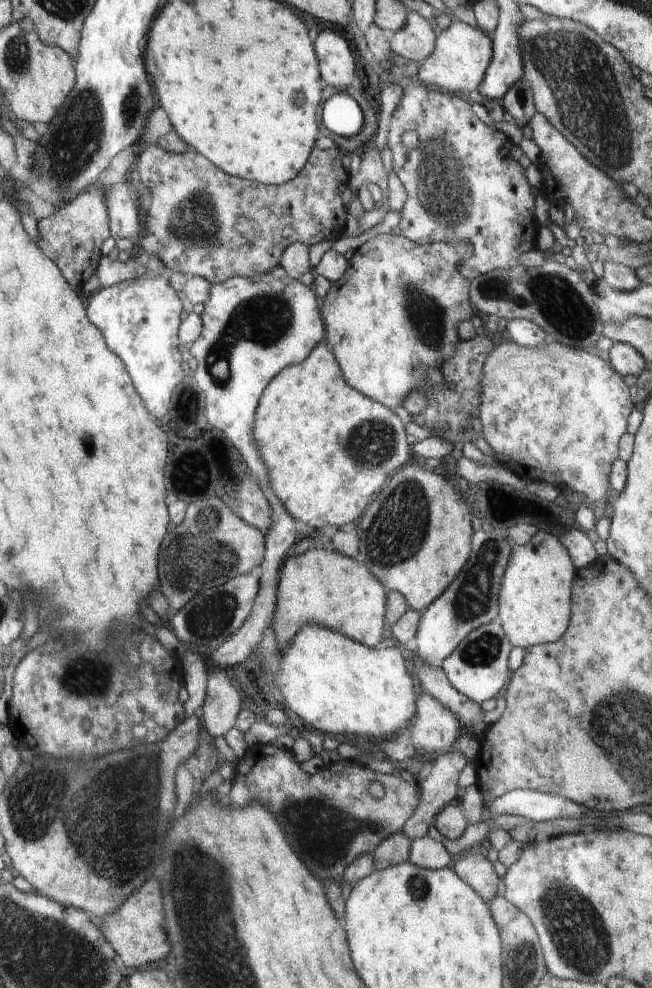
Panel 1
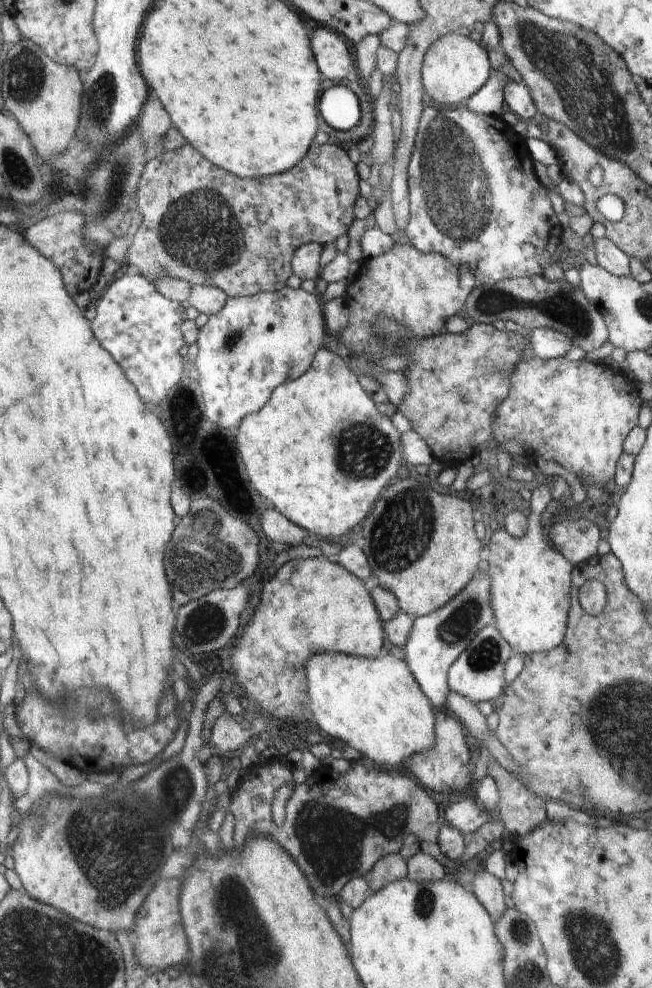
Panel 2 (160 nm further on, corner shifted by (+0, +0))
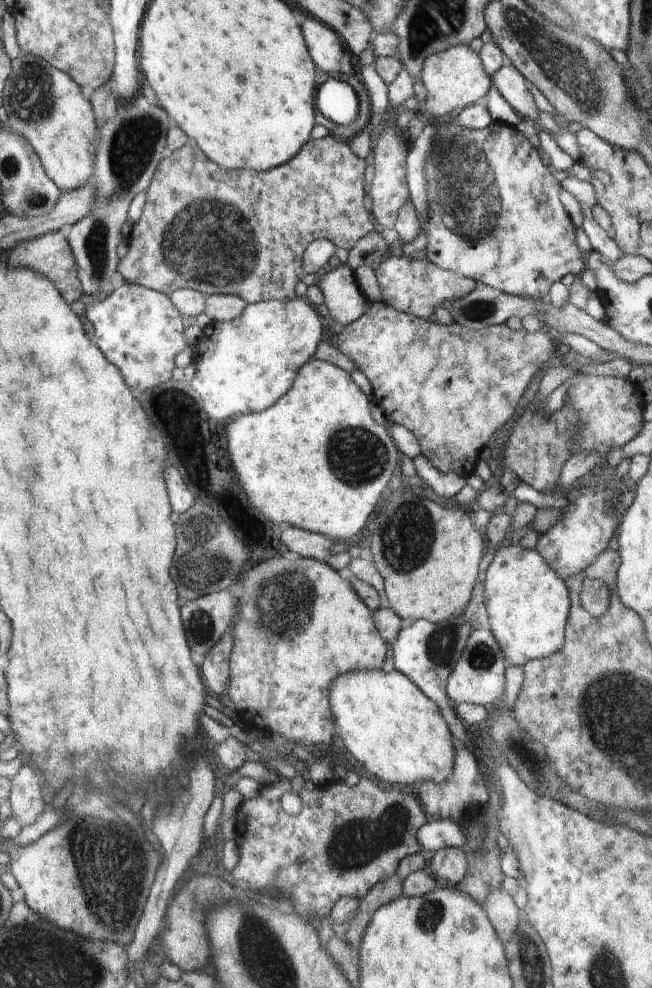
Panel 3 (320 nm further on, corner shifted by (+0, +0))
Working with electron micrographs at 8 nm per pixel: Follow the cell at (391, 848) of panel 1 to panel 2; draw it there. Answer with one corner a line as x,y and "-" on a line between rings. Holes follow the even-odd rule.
399,853
382,857
367,875
369,894
377,893
394,881
408,878
408,862

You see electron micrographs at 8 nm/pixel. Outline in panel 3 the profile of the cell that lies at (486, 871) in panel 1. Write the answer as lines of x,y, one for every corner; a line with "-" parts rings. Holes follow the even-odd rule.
503,887
492,889
483,906
488,920
504,942
513,938
520,920
519,908
512,897

